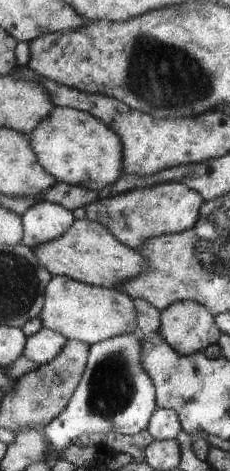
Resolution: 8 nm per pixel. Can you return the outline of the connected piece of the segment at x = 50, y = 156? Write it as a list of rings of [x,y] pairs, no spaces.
[[[56,106],[30,138],[39,161],[59,182],[103,191],[105,187],[117,183],[124,175],[123,139],[92,113],[73,107]]]

